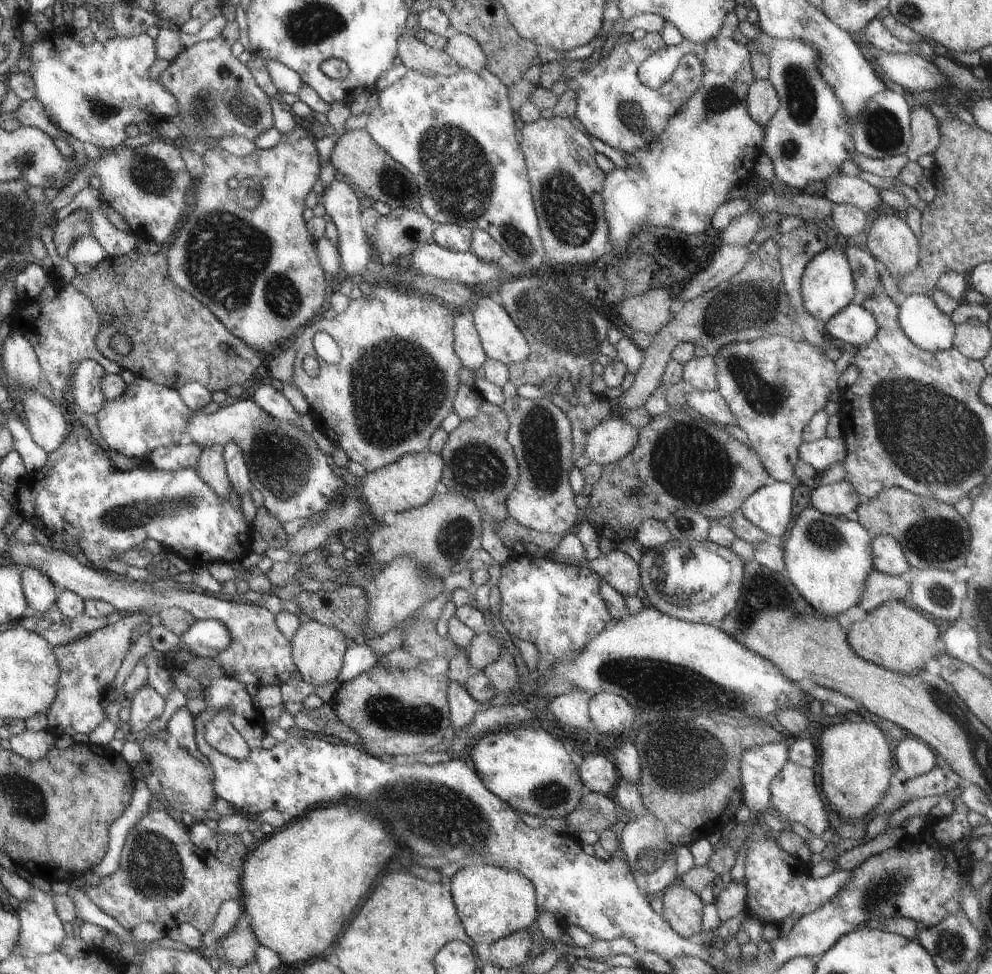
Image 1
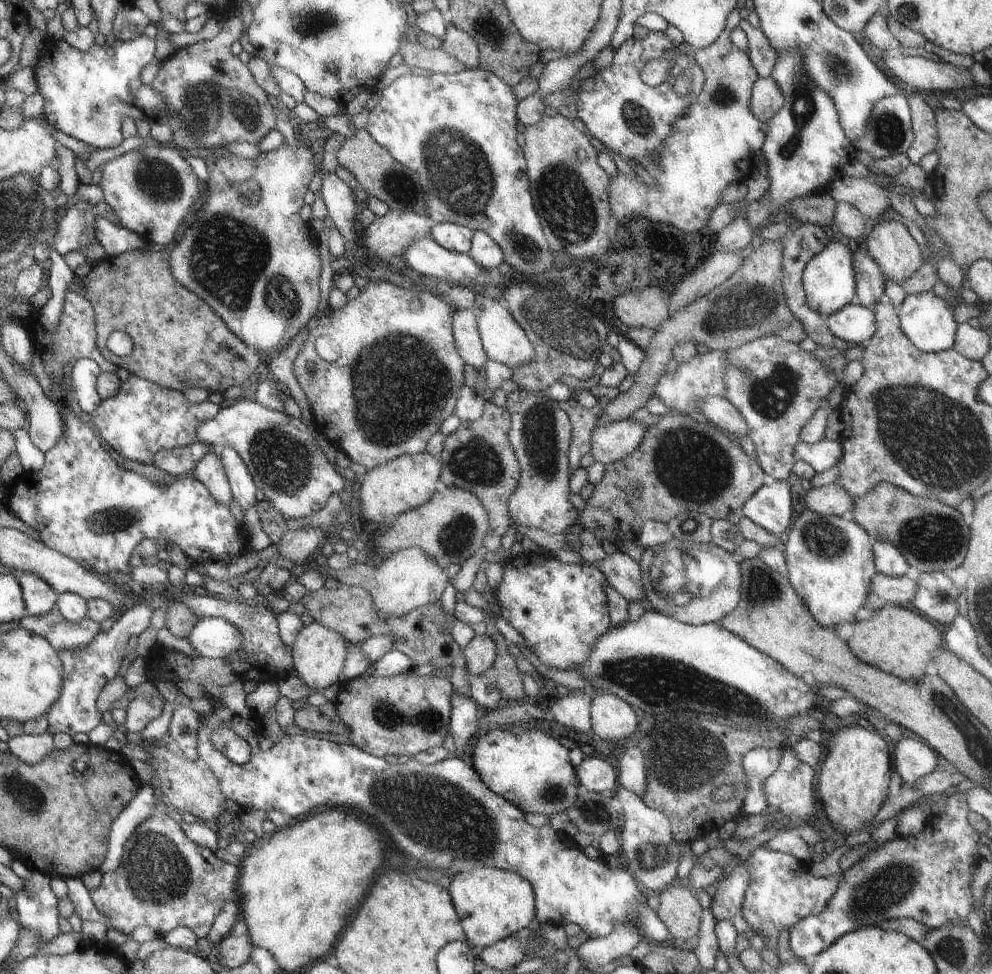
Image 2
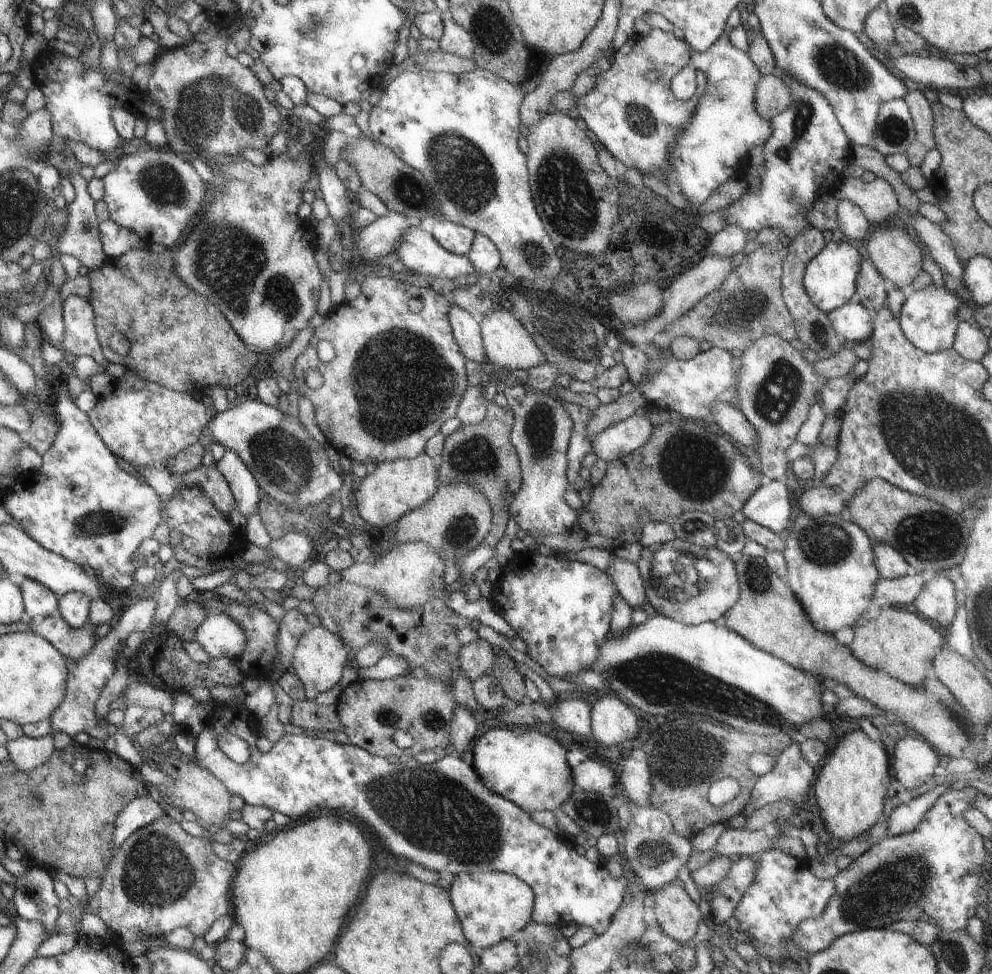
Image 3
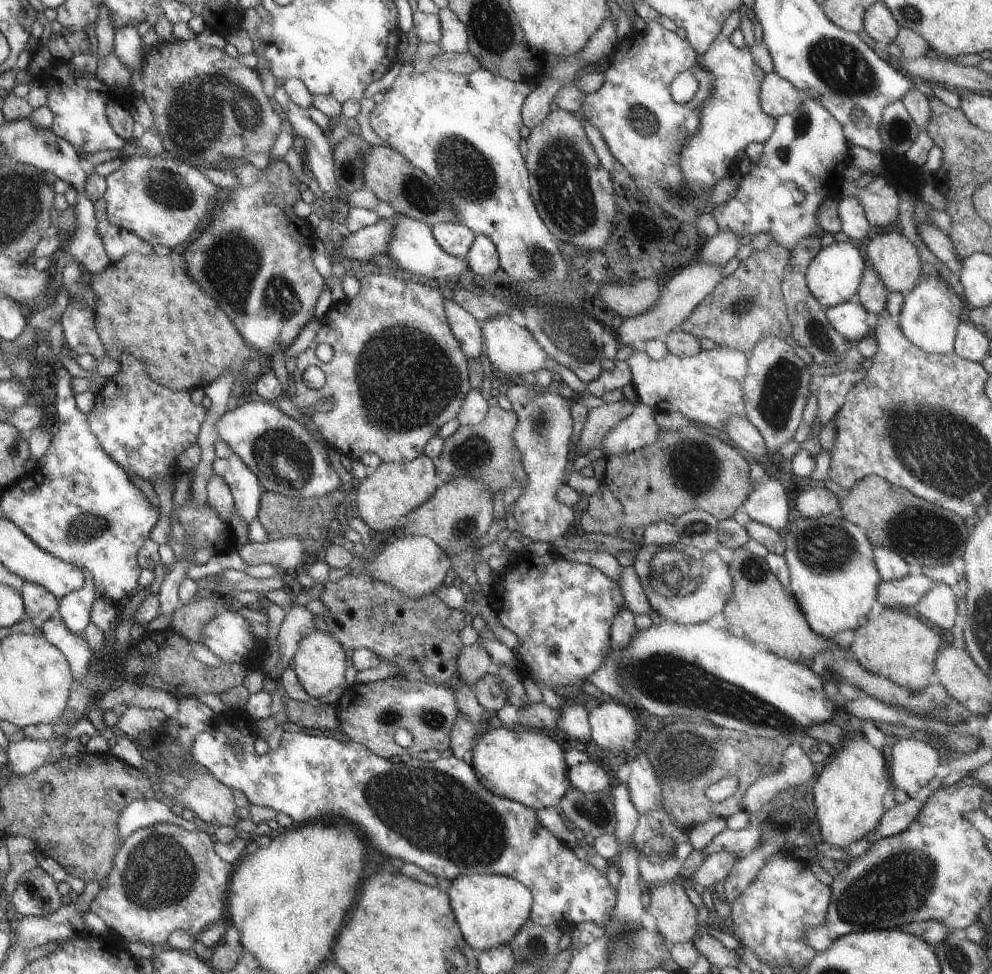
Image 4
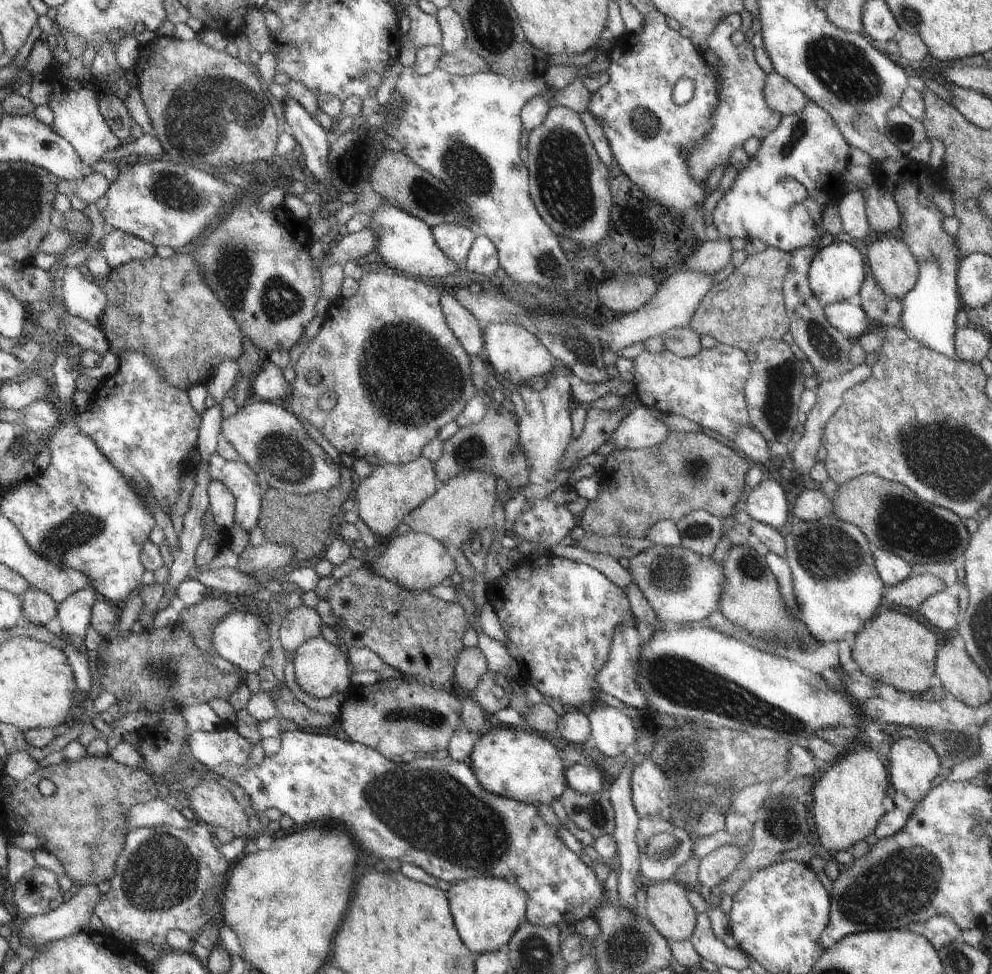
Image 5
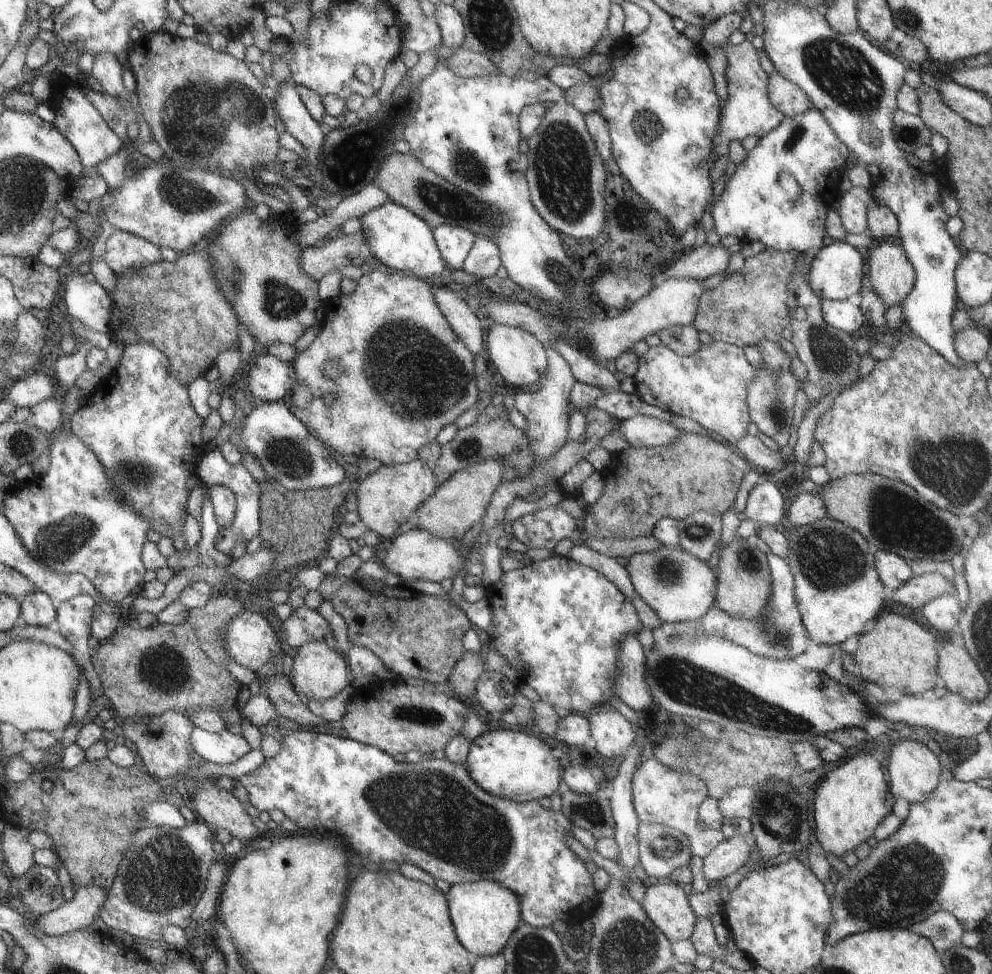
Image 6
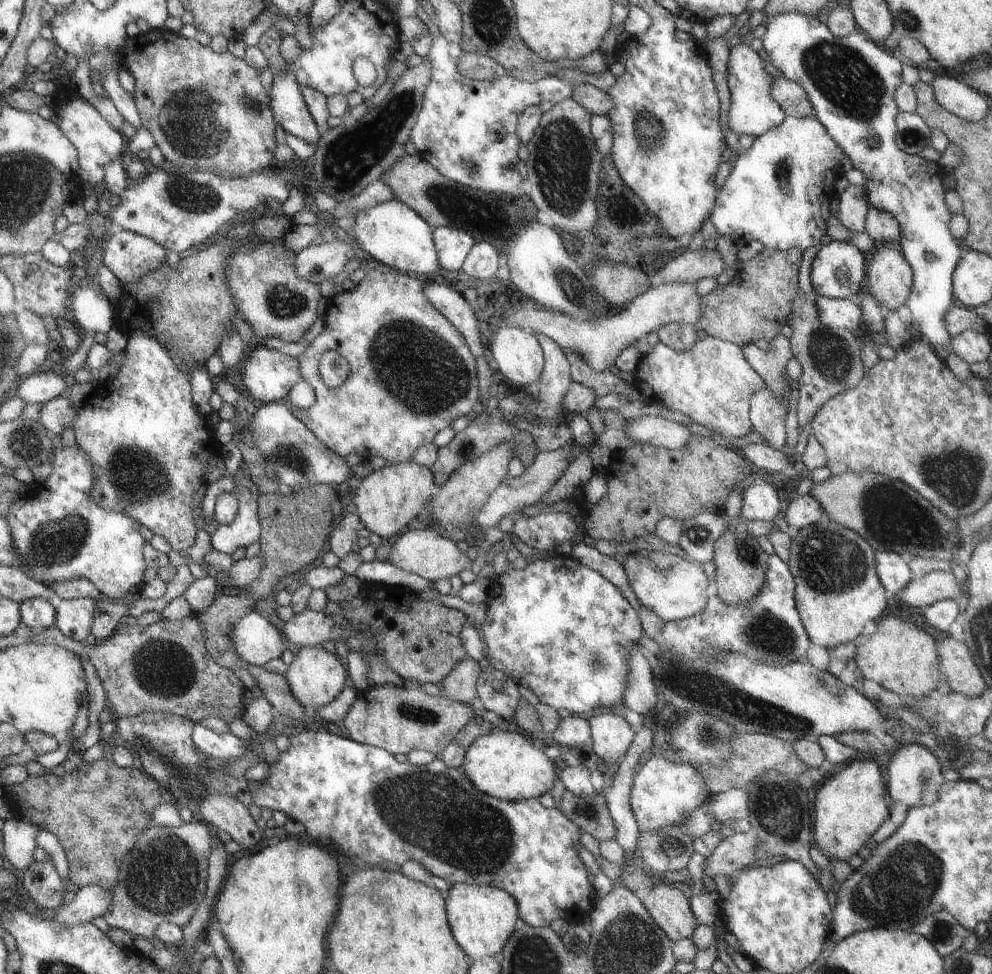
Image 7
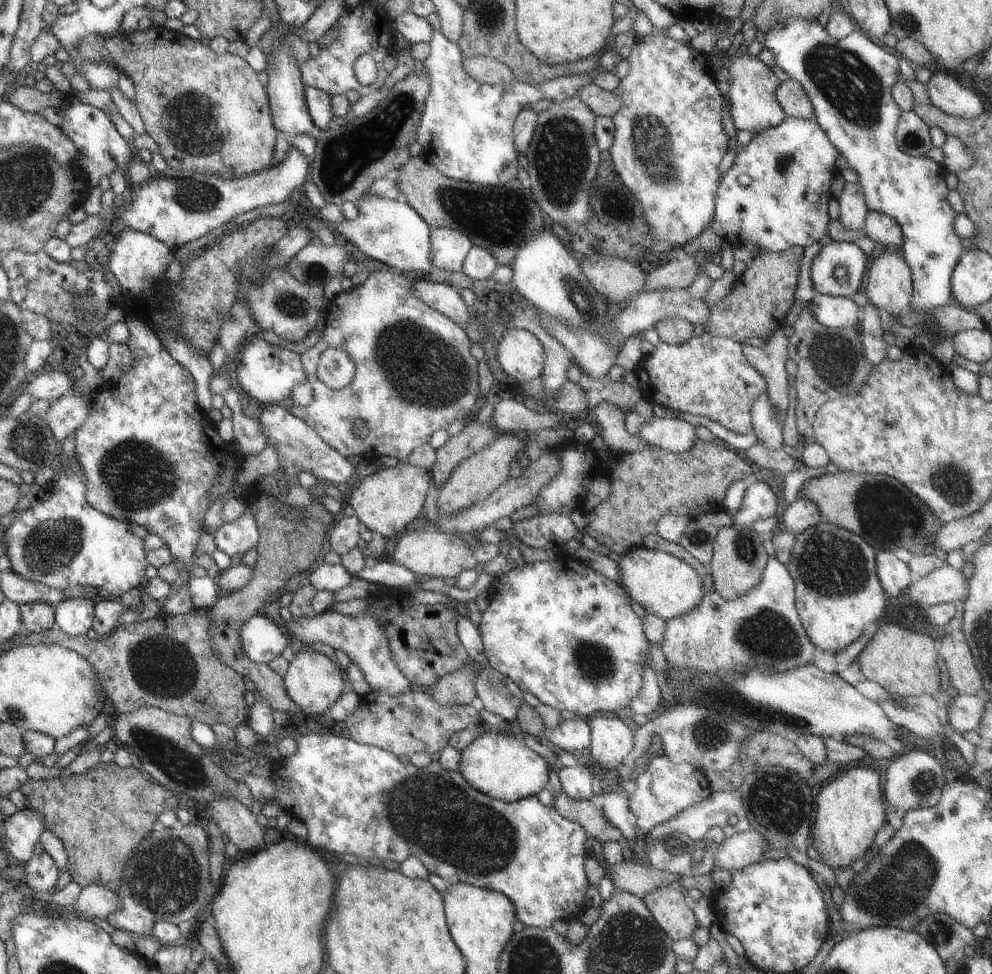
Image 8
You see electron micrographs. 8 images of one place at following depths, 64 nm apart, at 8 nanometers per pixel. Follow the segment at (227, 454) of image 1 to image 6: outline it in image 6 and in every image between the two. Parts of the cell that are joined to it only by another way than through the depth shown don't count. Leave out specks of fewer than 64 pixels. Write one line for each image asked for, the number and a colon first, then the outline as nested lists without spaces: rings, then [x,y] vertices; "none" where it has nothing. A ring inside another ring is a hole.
2: [[[223,448],[221,452],[221,470],[227,476],[233,500],[245,510],[249,506],[255,506],[255,480],[249,476],[249,470],[245,468],[239,452],[233,448]]]
3: [[[225,450],[225,454],[213,466],[217,468],[217,472],[221,472],[225,482],[229,484],[229,490],[235,500],[235,508],[245,518],[249,518],[257,510],[261,500],[259,484],[255,476],[247,470],[247,466],[241,462],[237,452],[233,450]]]
4: [[[215,458],[211,462],[213,476],[221,476],[221,480],[231,490],[235,502],[235,516],[239,516],[247,526],[259,514],[259,502],[263,496],[263,486],[259,484],[257,476],[237,458]]]
5: [[[213,452],[207,460],[207,472],[211,476],[211,482],[223,482],[227,490],[235,498],[235,524],[251,532],[259,522],[259,510],[261,510],[261,498],[263,498],[263,482],[257,478],[257,474],[249,468],[245,462],[229,462],[217,456]]]
6: [[[217,448],[209,450],[205,456],[201,456],[199,460],[199,466],[197,466],[197,472],[195,476],[199,478],[199,482],[203,482],[205,486],[225,486],[229,488],[233,494],[235,494],[235,516],[233,516],[233,522],[229,524],[229,528],[221,528],[217,538],[213,540],[213,546],[223,552],[223,554],[229,554],[237,542],[249,542],[253,536],[259,534],[259,500],[261,500],[261,490],[257,486],[257,482],[249,476],[249,472],[241,466],[241,464],[227,464],[221,456],[221,452]]]

